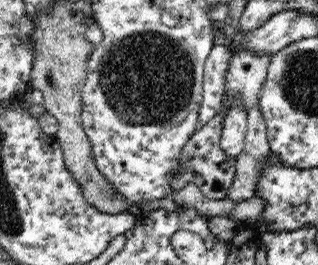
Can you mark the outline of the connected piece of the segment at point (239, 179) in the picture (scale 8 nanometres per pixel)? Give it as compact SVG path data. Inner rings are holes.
M258 105L247 112L245 148L236 156L236 173L228 189L232 202L249 201L256 193L259 173L271 152L267 127Z

